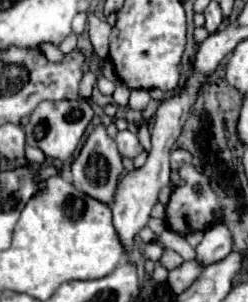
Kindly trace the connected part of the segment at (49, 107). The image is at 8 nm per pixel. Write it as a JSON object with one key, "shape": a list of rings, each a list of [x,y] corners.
{"shape":[[[61,100],[61,102],[41,102],[35,112],[29,118],[29,124],[25,126],[25,136],[29,146],[37,146],[45,152],[47,158],[65,162],[71,158],[73,150],[81,142],[81,136],[87,128],[87,124],[93,118],[93,110],[87,100]]]}

